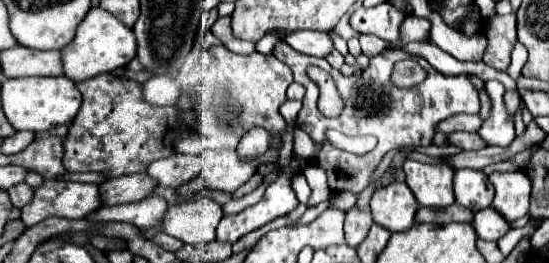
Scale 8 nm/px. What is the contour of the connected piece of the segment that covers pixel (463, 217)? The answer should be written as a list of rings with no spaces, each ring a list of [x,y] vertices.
[[[458,203],[444,207],[444,209],[436,209],[436,207],[420,207],[416,213],[416,221],[420,223],[434,223],[434,225],[446,225],[452,221],[464,221],[470,223],[474,219],[474,213]]]

